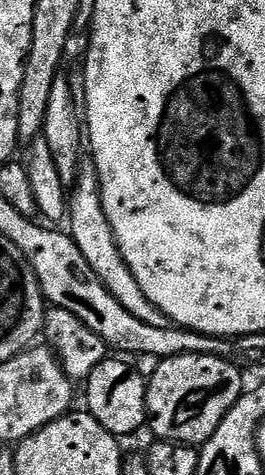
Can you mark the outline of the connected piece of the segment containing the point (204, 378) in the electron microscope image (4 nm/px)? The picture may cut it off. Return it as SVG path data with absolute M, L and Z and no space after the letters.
M184 353L182 356L173 356L162 359L150 375L145 389L145 406L147 409L147 424L153 427L153 436L163 440L177 440L181 444L194 446L204 445L212 438L219 422L235 406L241 397L241 372L232 364L233 360L224 356L209 356L207 353Z

